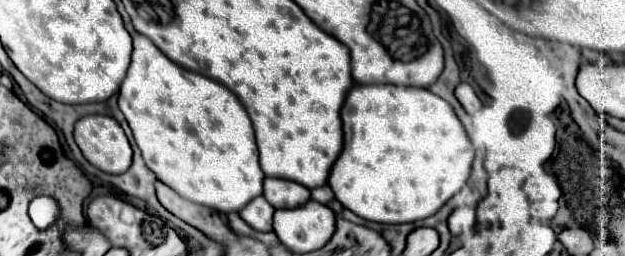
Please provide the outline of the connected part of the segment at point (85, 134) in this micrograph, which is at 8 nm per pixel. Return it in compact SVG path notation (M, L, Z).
M86 115L76 123L74 139L82 155L104 173L124 173L132 165L132 147L120 123L108 115Z

